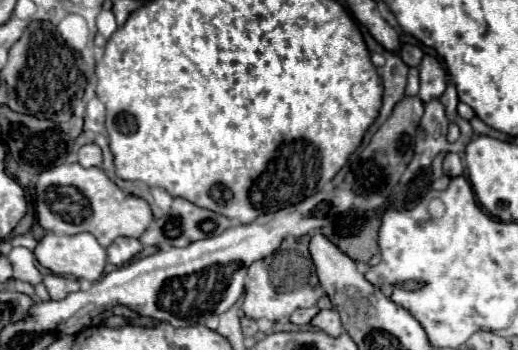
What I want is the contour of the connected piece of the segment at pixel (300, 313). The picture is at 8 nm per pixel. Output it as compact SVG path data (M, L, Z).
M310 307L310 309L298 309L298 311L294 311L292 313L292 317L290 317L290 321L294 323L294 325L308 325L310 323L310 319L314 317L318 313L318 307Z

